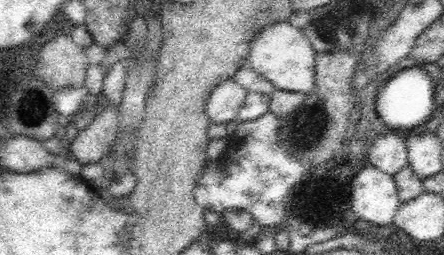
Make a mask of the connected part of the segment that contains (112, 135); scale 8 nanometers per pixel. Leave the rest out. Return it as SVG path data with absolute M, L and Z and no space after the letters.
M107 105L98 112L92 123L72 139L70 150L82 165L98 162L111 152L119 127L119 110Z

